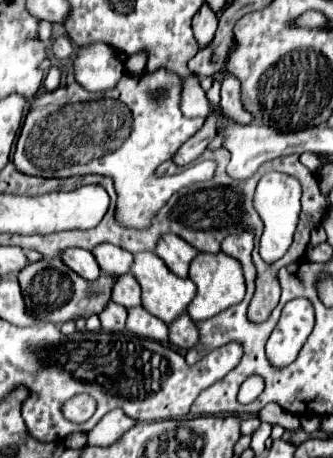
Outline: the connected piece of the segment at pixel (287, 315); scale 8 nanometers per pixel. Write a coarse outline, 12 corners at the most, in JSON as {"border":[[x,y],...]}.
{"border":[[293,299],[267,341],[275,369],[291,365],[315,321],[307,299]]}

